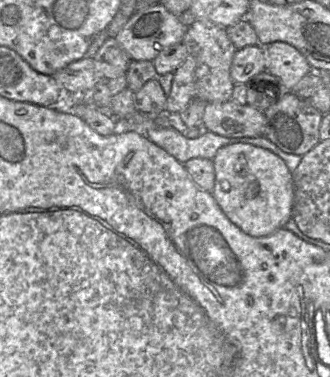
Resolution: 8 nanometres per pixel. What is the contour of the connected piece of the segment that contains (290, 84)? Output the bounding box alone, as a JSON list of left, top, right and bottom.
[265,41,312,91]

